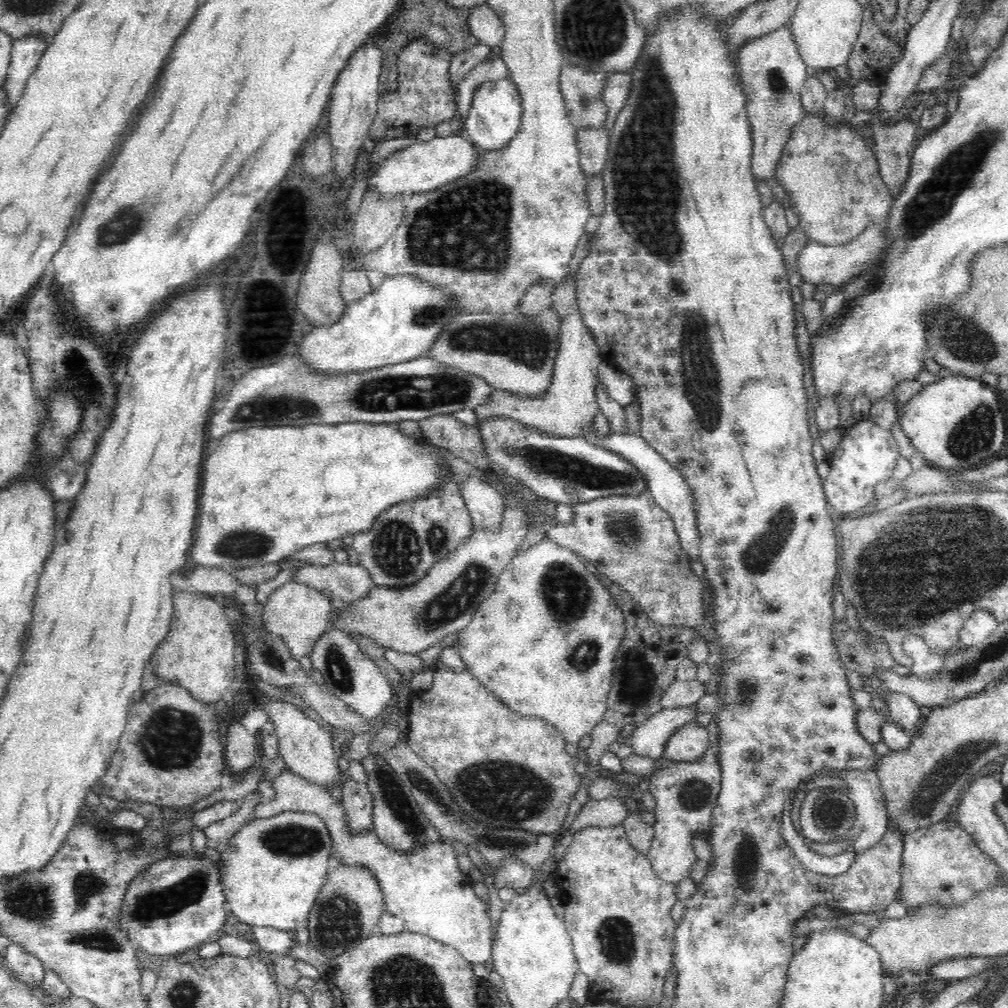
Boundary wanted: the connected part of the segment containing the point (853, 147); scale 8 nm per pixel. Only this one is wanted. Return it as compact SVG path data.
M808 115L792 130L790 142L778 164L776 182L786 190L792 208L797 214L800 226L808 233L808 238L824 246L836 246L856 238L872 224L884 222L890 214L893 198L879 173L878 160L872 149L864 141L864 136L847 125L846 120L829 126L822 115Z

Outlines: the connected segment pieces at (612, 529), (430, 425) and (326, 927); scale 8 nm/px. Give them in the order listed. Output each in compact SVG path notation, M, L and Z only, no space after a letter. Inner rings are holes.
M653 494L640 496L608 496L572 507L573 519L562 527L554 527L546 538L580 555L597 574L604 574L614 585L620 585L641 605L650 619L664 626L686 626L703 630L706 626L704 585L690 571L690 560L681 549L670 515L655 502Z
M450 413L433 414L418 421L420 434L434 446L447 448L478 469L492 465L486 451L480 424L468 425Z
M342 861L325 874L325 881L309 910L309 942L322 954L336 958L374 934L384 911L384 893L374 871L362 863Z

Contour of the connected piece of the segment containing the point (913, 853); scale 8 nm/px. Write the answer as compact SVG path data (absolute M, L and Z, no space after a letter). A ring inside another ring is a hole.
M944 819L914 832L908 831L904 839L900 902L907 910L917 909L924 903L960 905L976 891L1005 885L1003 872L984 857L958 822Z

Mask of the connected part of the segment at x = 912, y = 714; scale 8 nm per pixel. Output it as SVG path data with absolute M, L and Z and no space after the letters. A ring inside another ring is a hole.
M892 691L892 693L888 693L888 696L882 696L880 692L874 692L880 697L884 697L883 701L888 705L892 716L890 722L902 727L912 738L920 736L920 728L922 728L925 719L923 719L922 712L914 701L900 692Z

